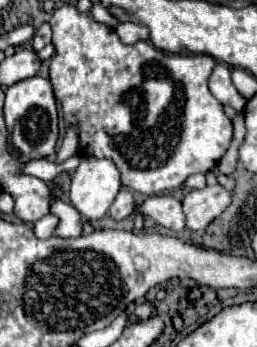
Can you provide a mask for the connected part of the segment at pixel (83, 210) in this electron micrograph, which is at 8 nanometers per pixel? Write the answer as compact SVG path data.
M81 155L81 163L71 177L71 205L83 219L93 223L105 217L119 189L119 169L111 159Z

